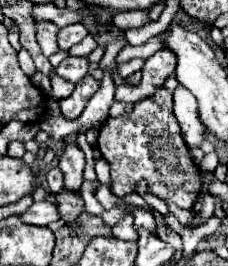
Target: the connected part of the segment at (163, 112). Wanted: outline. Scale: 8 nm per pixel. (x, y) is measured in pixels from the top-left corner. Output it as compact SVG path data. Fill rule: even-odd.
M162 88L152 98L134 104L132 114L104 120L98 134L98 148L112 170L112 194L130 194L136 182L148 180L148 192L160 200L174 202L178 208L194 206L196 194L202 190L202 174L190 158L172 106L172 92Z

